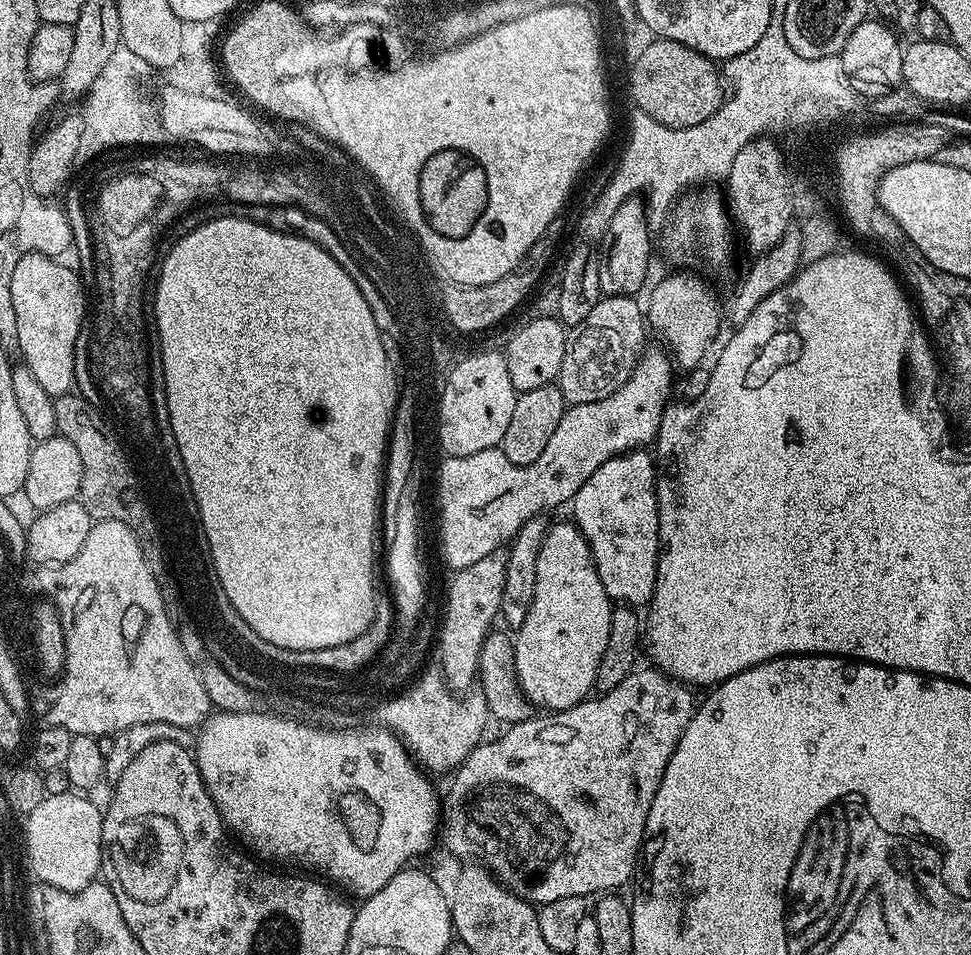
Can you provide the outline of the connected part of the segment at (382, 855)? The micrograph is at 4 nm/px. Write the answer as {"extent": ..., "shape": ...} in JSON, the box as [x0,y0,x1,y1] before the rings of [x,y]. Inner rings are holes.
{"extent":[194,710,441,898],"shape":[[[268,710],[217,711],[200,725],[198,735],[194,755],[206,790],[235,839],[257,857],[304,863],[321,872],[316,874],[325,881],[341,884],[345,893],[367,898],[378,894],[411,856],[422,855],[432,839],[437,839],[441,801],[438,796],[436,800],[429,777],[409,756],[403,742],[383,726],[320,728],[313,723],[308,728],[296,728],[286,723],[283,714],[271,716]]]}

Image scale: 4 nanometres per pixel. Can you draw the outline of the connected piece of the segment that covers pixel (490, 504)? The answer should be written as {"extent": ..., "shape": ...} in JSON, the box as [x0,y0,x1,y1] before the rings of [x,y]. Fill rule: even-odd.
{"extent":[438,347,674,570],"shape":[[[657,347],[639,353],[626,382],[614,394],[598,402],[571,405],[564,411],[562,422],[558,422],[545,450],[533,464],[518,466],[497,446],[442,465],[444,480],[438,489],[440,548],[452,570],[474,566],[486,554],[501,551],[530,518],[548,514],[551,508],[563,504],[565,507],[602,462],[655,441],[672,396],[674,371],[672,357],[663,347]]]}

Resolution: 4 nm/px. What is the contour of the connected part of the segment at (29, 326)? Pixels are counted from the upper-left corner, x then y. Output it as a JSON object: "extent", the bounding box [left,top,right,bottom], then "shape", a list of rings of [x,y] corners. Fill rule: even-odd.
{"extent":[10,252,86,398],"shape":[[[31,252],[22,258],[18,258],[18,266],[14,266],[14,274],[10,274],[10,302],[14,302],[14,322],[18,322],[18,334],[16,335],[16,348],[20,352],[22,362],[29,366],[30,372],[34,374],[36,381],[46,390],[46,394],[55,398],[58,396],[69,395],[73,391],[76,375],[74,374],[74,362],[76,361],[76,343],[80,337],[80,333],[84,327],[84,313],[86,311],[86,300],[84,304],[84,288],[80,285],[80,280],[76,277],[76,272],[66,265],[60,264],[59,259],[45,256],[42,252]]]}

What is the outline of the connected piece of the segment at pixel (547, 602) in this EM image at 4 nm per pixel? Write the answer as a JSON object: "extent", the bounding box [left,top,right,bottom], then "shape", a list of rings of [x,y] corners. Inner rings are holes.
{"extent":[514,523,614,713],"shape":[[[553,523],[542,542],[542,550],[538,550],[534,602],[530,602],[530,614],[526,614],[526,622],[522,622],[514,636],[518,682],[530,703],[549,713],[561,712],[580,703],[595,689],[598,666],[602,662],[602,654],[606,654],[606,638],[610,638],[610,618],[614,607],[602,586],[602,578],[598,578],[586,538],[575,523],[567,523]]]}

